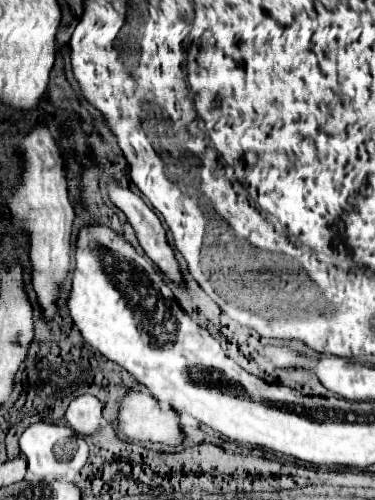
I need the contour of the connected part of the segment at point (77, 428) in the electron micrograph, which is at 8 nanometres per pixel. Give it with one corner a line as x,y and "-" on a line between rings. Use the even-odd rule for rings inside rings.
79,396
75,398
67,412
65,412
65,420
67,424
73,428
75,434
81,434
81,436
89,436
89,434
95,434
101,426
101,402
95,398
95,396

